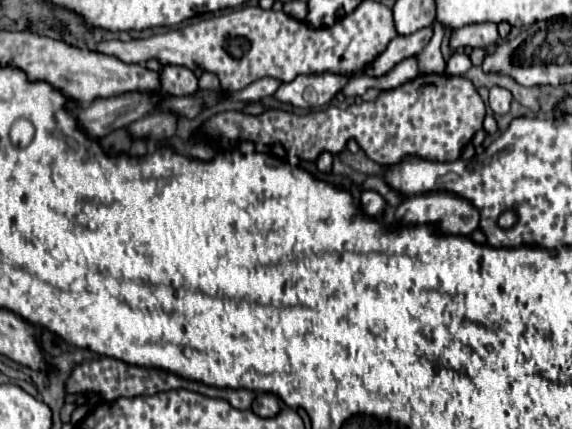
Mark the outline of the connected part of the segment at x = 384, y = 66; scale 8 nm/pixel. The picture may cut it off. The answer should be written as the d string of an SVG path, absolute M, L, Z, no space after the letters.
M427 26L427 28L417 30L417 32L411 34L411 36L397 36L397 38L393 38L393 40L389 42L387 50L385 50L381 56L377 56L377 60L375 60L365 72L367 72L369 76L381 76L381 74L389 72L389 70L391 70L395 64L399 64L401 60L419 54L419 52L429 44L431 36L433 36L433 28Z

